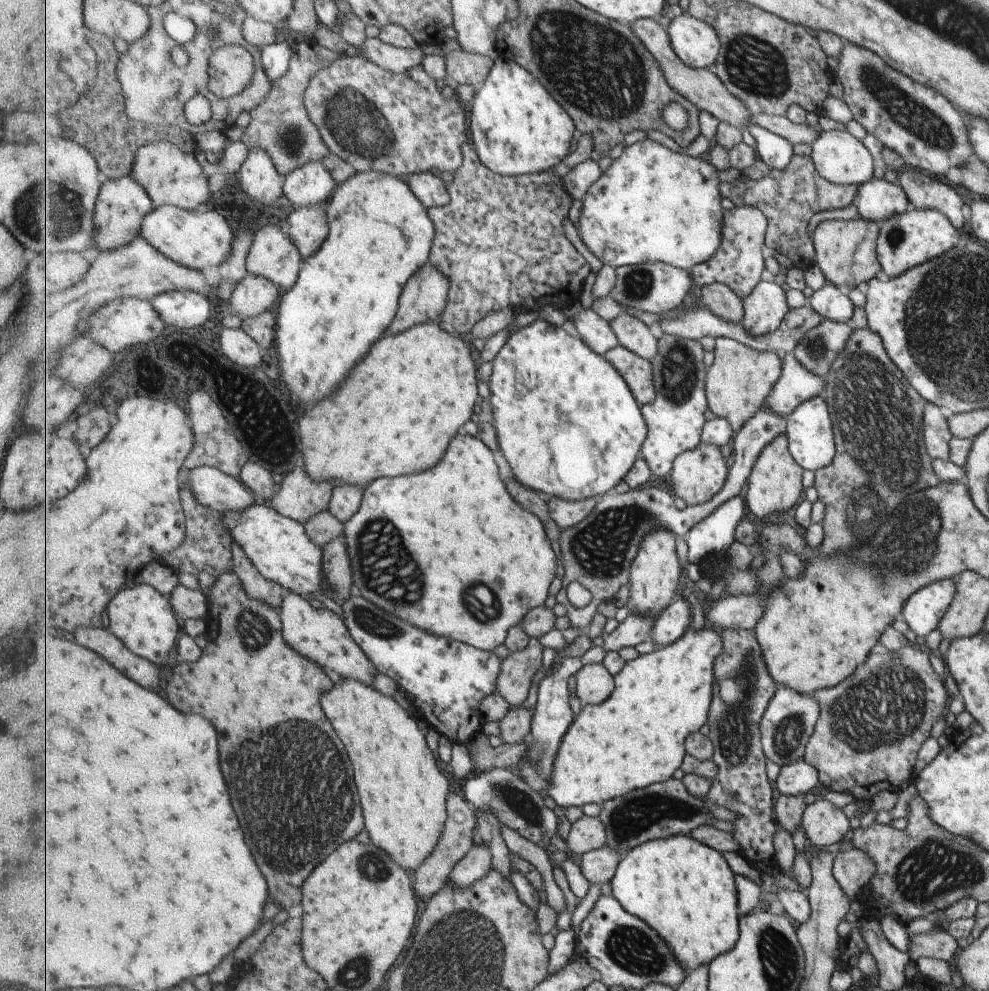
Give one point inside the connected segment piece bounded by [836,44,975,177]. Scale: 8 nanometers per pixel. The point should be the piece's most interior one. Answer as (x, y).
(915, 122)

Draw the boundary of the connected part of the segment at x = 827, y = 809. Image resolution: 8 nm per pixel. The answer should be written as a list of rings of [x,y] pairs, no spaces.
[[[817,800],[806,805],[802,825],[803,834],[809,840],[810,846],[821,850],[840,842],[845,832],[850,830],[845,813],[827,800]]]

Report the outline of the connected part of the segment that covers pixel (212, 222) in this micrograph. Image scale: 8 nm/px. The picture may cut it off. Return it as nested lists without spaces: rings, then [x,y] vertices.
[[[165,205],[154,208],[143,220],[141,237],[173,261],[198,271],[209,266],[219,266],[233,254],[234,226],[215,211],[183,210],[178,206]]]

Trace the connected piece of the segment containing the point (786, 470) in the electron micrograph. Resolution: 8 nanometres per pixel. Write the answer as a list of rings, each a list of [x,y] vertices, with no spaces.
[[[787,432],[779,435],[763,449],[753,467],[744,495],[746,506],[764,522],[768,522],[771,516],[785,514],[795,506],[795,502],[799,504],[803,496],[803,466],[791,454]]]

